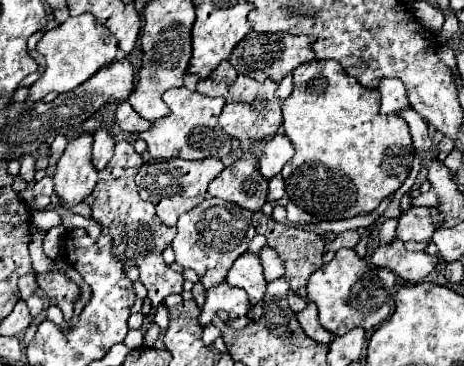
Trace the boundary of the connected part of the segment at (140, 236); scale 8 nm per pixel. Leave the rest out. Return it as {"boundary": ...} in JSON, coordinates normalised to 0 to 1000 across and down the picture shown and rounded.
{"boundary":[[[261,385],[248,396],[248,418],[235,440],[235,451],[213,467],[213,495],[200,522],[205,555],[200,555],[200,598],[218,604],[222,637],[244,648],[244,697],[256,713],[287,713],[300,730],[304,773],[321,790],[321,822],[330,839],[347,833],[360,806],[369,801],[394,801],[399,757],[381,740],[373,740],[351,713],[351,686],[369,669],[373,648],[381,642],[377,620],[351,620],[343,609],[343,593],[334,582],[334,566],[325,549],[308,549],[300,538],[300,522],[291,511],[291,478],[295,462],[304,462],[308,440],[304,423],[291,418],[287,396],[274,385]]]}

